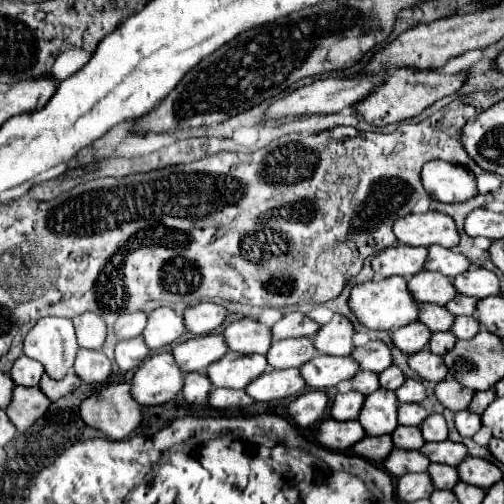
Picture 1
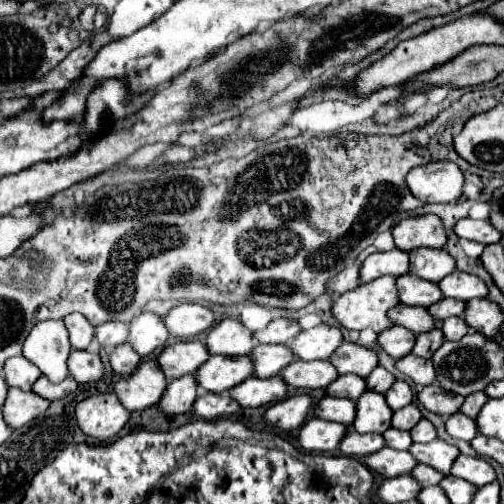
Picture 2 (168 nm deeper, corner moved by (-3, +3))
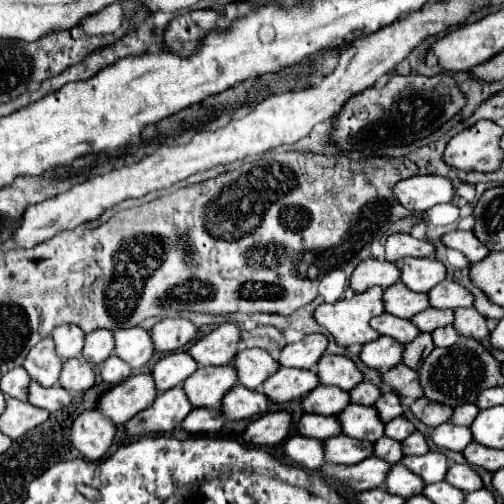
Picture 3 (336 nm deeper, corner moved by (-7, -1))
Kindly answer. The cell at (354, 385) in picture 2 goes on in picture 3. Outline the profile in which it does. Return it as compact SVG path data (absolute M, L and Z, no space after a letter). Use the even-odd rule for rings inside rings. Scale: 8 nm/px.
M317 386L303 398L303 410L315 414L339 414L345 406L351 404L351 394L339 390L337 386Z

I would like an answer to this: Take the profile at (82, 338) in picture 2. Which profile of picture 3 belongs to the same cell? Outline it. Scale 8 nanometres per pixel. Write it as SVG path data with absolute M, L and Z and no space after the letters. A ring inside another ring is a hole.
M63 324L59 328L53 330L53 340L57 346L57 354L63 360L81 356L83 350L83 330L79 330L79 326L71 326L71 324Z

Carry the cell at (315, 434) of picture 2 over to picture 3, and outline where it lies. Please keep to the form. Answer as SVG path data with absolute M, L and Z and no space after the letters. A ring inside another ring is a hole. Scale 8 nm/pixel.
M295 434L295 436L287 438L283 450L291 462L295 462L303 468L309 468L309 470L317 470L325 462L323 442L319 442L317 438L303 438L301 434Z

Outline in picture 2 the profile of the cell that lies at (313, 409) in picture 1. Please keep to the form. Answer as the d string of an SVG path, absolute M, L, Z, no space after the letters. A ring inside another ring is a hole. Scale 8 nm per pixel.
M301 394L301 396L291 396L291 398L285 398L281 402L275 402L263 414L263 420L267 426L291 432L305 422L309 412L311 412L311 398Z

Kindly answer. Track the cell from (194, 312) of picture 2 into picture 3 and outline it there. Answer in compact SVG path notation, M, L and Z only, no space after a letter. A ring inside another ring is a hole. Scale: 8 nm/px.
M165 318L151 328L151 336L157 352L173 352L189 342L193 342L199 334L199 326L187 318Z

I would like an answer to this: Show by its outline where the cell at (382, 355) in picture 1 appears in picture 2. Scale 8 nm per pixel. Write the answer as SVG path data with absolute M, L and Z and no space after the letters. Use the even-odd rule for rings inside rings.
M343 342L329 358L329 362L335 366L337 374L355 374L361 378L367 378L367 374L377 366L377 354L371 348Z

